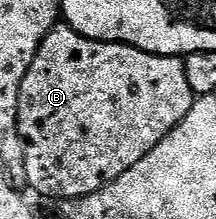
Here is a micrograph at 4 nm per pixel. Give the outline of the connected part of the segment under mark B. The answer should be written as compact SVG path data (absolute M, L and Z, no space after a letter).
M66 23L57 24L38 47L38 55L34 55L34 63L30 63L30 71L26 71L26 79L22 79L20 88L18 131L24 140L24 166L26 167L24 181L34 192L41 193L44 197L53 197L57 203L94 195L110 183L114 183L118 175L126 175L126 171L130 171L134 163L150 155L150 151L154 151L154 147L158 147L158 143L162 143L162 139L166 139L166 135L170 135L170 131L174 131L174 127L178 127L178 123L186 119L193 100L194 94L186 79L186 67L181 58L147 53L136 45L120 45L117 41L95 41L89 37L83 37L81 33L74 31Z

